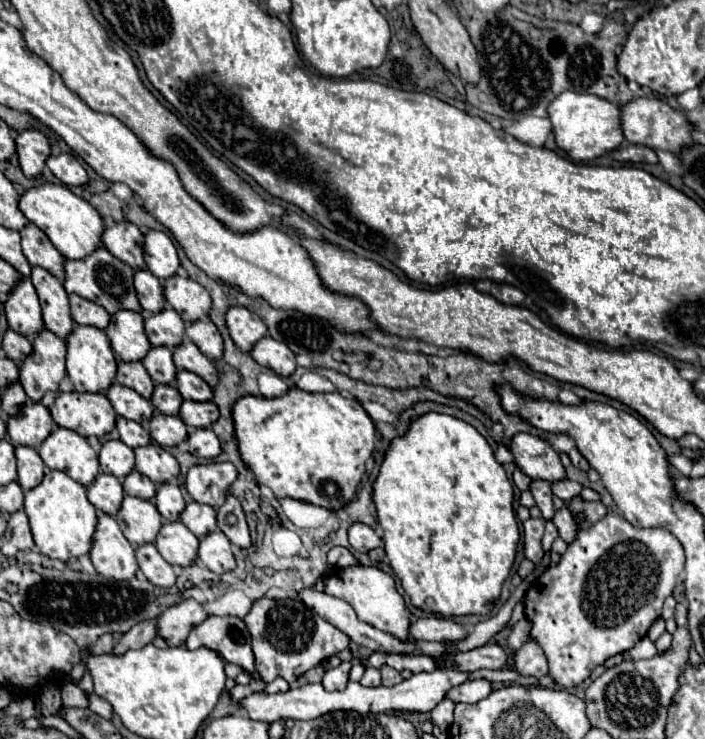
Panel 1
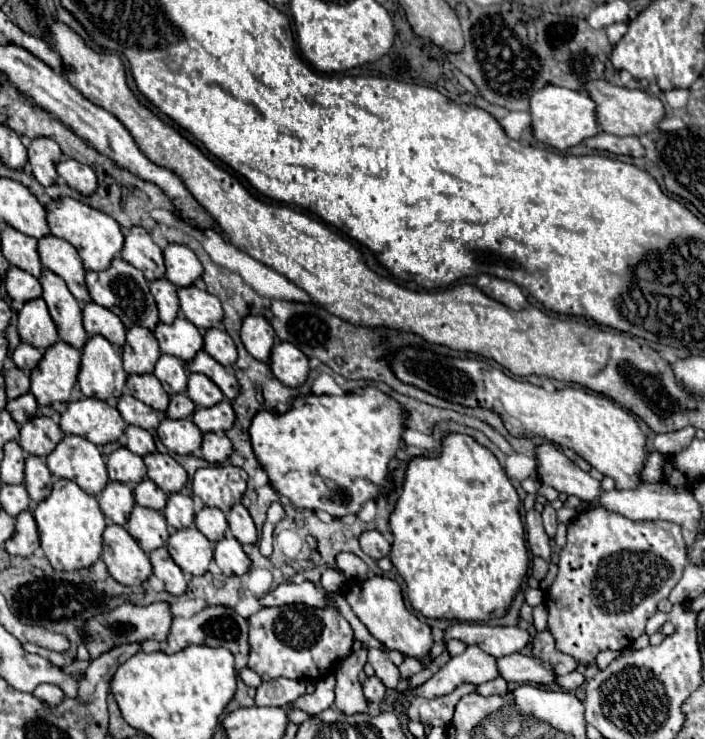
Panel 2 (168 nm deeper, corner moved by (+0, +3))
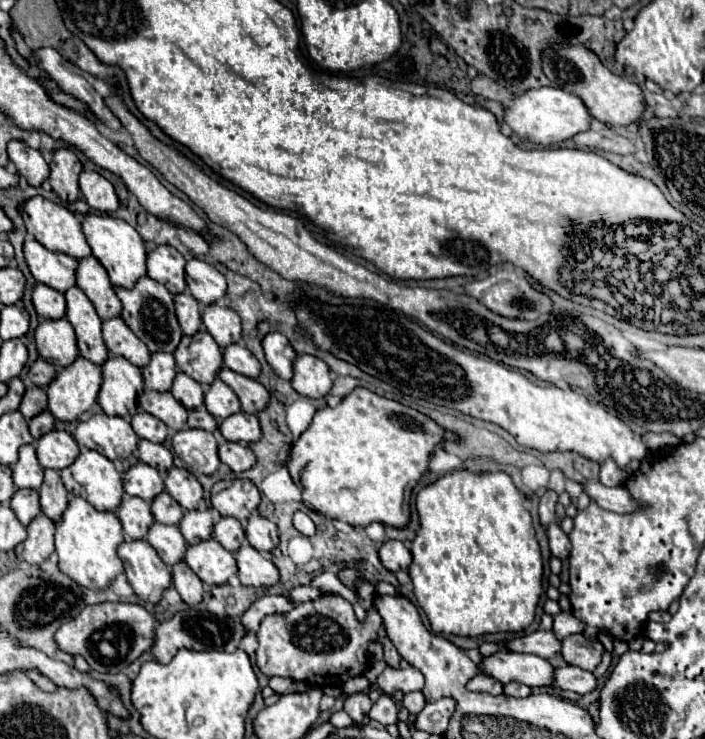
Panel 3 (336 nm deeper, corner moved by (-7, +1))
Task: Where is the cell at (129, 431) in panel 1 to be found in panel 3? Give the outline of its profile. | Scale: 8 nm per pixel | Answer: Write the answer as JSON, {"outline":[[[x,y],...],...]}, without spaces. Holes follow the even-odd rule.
{"outline":[[[142,439],[140,445],[138,445],[138,453],[140,453],[138,457],[140,457],[142,463],[156,467],[162,475],[166,475],[166,469],[170,469],[174,465],[172,453],[160,443],[150,443],[150,441]]]}

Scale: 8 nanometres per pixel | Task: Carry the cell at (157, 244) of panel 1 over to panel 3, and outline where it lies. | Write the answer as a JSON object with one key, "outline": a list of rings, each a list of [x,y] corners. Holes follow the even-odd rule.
{"outline":[[[196,257],[186,263],[186,283],[202,305],[212,305],[226,295],[226,277],[210,263]]]}

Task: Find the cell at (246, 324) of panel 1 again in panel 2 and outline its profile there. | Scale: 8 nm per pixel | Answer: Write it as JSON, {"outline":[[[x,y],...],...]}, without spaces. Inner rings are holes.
{"outline":[[[249,315],[247,319],[243,319],[241,325],[241,341],[245,345],[245,349],[259,361],[267,363],[269,361],[269,353],[271,347],[275,345],[273,339],[273,327],[267,323],[265,317],[259,315]]]}

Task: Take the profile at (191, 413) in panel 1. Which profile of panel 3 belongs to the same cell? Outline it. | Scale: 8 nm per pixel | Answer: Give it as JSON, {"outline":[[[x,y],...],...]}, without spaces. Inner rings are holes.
{"outline":[[[236,413],[236,415],[230,415],[228,419],[224,419],[220,423],[220,433],[228,439],[228,441],[234,441],[234,443],[254,443],[258,441],[258,437],[262,435],[260,431],[260,421],[256,415],[250,415],[250,413]]]}

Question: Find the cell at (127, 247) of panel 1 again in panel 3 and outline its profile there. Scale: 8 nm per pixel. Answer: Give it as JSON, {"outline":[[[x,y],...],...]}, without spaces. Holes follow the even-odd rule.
{"outline":[[[158,245],[148,253],[148,277],[166,285],[172,295],[186,291],[186,259],[170,245]]]}

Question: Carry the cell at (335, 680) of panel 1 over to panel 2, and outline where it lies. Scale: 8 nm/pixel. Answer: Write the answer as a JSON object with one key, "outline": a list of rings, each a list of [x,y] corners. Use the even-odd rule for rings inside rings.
{"outline":[[[359,649],[359,651],[353,651],[347,659],[339,661],[339,665],[337,665],[335,707],[345,715],[371,711],[371,707],[367,705],[367,699],[361,691],[361,683],[357,679],[357,675],[365,663],[367,663],[367,651]]]}

